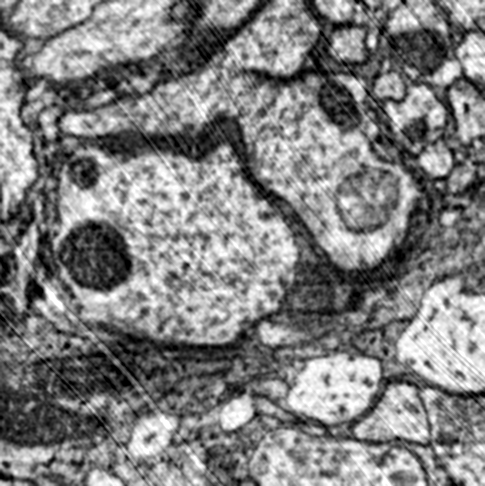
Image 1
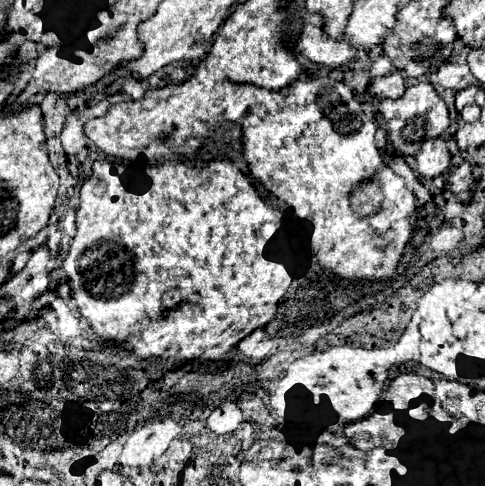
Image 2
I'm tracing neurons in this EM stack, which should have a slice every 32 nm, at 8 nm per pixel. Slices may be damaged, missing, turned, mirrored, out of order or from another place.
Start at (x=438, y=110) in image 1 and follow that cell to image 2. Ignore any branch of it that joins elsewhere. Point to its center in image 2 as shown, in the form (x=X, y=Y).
(x=419, y=116)

